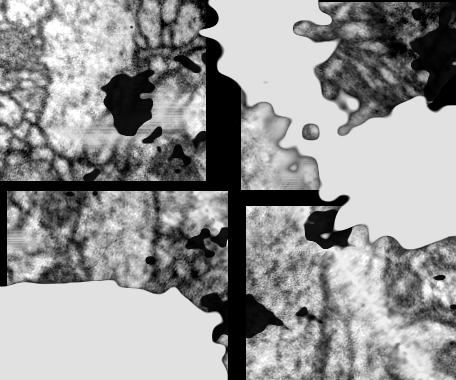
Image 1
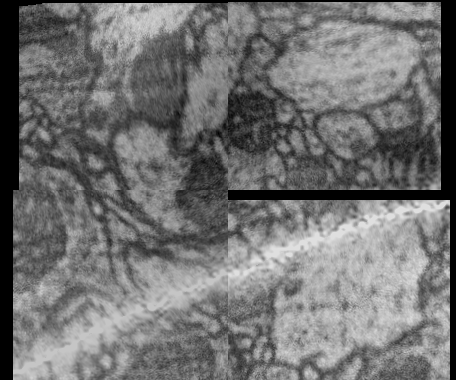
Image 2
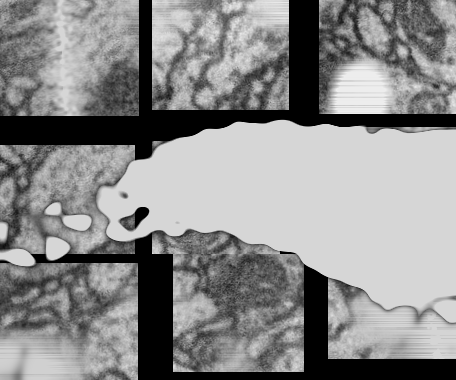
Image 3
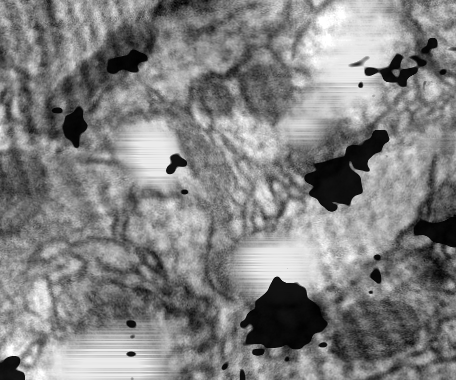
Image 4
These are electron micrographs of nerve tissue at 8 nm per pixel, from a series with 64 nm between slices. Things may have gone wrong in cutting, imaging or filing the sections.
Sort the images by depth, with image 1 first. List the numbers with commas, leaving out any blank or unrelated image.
1, 3, 4, 2

